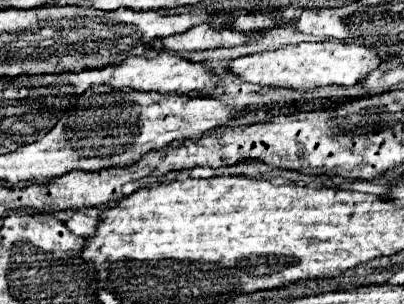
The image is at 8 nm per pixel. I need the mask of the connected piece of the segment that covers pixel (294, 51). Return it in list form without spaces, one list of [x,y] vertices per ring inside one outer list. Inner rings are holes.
[[[301,42],[297,46],[283,46],[273,52],[261,52],[237,58],[229,64],[229,68],[233,68],[233,74],[239,74],[245,82],[255,82],[261,86],[291,86],[291,88],[311,90],[315,86],[327,86],[327,84],[353,86],[361,82],[369,72],[373,72],[385,56],[387,52],[383,50],[373,50],[355,44]]]

